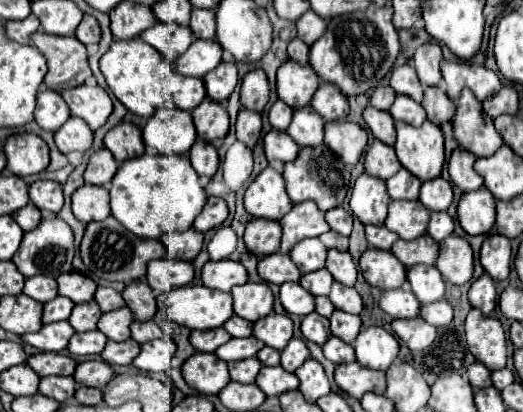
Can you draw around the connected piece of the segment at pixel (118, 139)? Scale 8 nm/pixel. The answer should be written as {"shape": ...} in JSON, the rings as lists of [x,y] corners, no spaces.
{"shape":[[[120,122],[118,126],[110,128],[104,136],[104,146],[114,154],[118,164],[130,158],[138,158],[146,152],[140,128],[130,122]]]}

